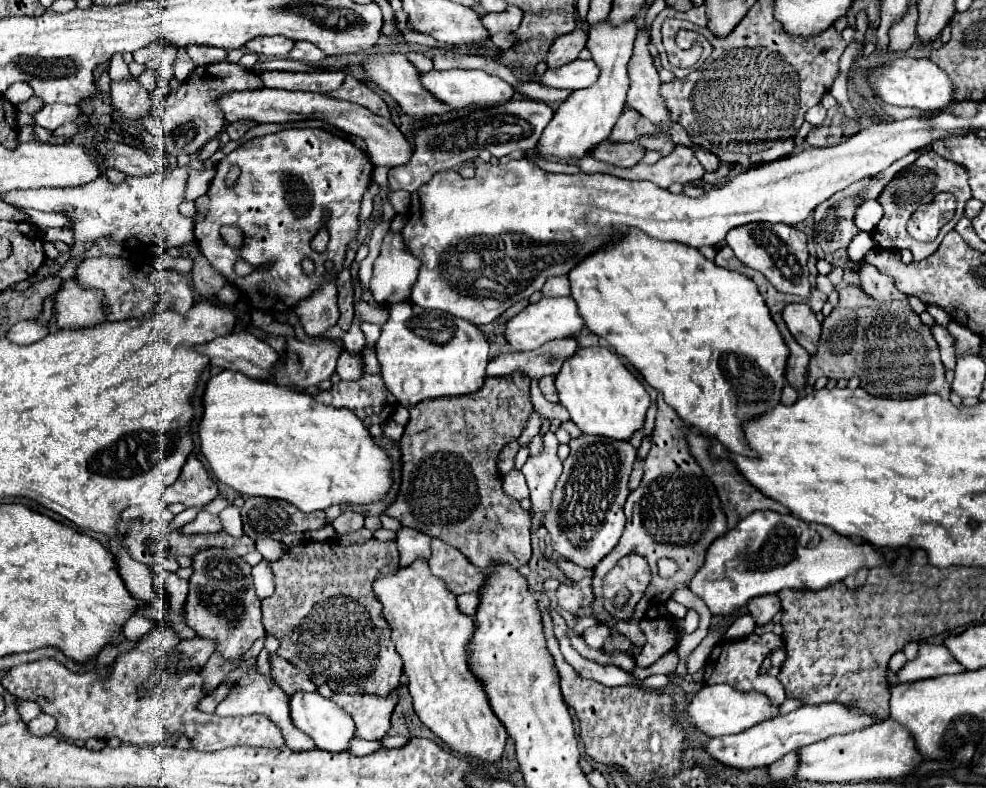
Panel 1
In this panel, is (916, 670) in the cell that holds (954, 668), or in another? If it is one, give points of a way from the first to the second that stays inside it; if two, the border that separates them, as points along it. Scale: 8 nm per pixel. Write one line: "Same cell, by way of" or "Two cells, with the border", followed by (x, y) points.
Same cell, by way of (935, 669)

